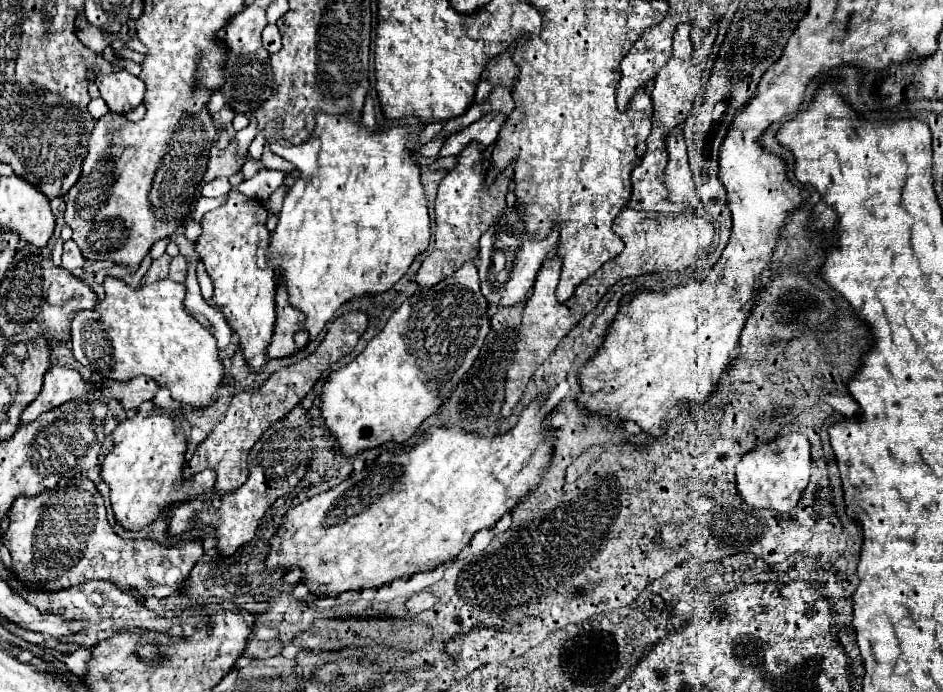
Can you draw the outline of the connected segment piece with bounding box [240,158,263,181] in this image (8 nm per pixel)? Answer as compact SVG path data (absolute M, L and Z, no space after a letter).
M249 158L249 160L245 162L245 166L240 169L243 180L245 181L252 178L257 174L257 172L259 172L259 170L261 170L261 168L263 168L263 164L261 164L261 162L255 162L253 158Z

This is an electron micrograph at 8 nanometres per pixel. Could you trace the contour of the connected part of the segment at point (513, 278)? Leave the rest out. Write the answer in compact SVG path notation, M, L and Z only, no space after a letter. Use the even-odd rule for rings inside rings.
M505 208L503 218L487 230L481 238L481 252L477 258L477 270L481 278L481 294L487 298L489 306L515 306L525 300L527 292L535 284L535 276L543 266L543 260L559 242L559 230L553 228L543 242L531 242L523 230L517 208Z

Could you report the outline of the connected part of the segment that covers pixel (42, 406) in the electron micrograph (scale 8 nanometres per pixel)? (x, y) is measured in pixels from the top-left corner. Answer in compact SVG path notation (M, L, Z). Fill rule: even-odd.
M53 366L45 374L41 394L35 398L35 402L31 402L31 406L27 406L27 410L23 410L21 424L35 422L39 418L39 414L53 410L57 406L63 406L63 404L83 396L89 390L91 390L91 386L87 382L83 382L79 372Z

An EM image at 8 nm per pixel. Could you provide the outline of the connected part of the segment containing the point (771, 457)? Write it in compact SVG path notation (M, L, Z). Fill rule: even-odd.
M785 434L777 440L757 446L747 452L737 464L737 490L739 496L751 508L769 508L777 512L789 512L797 506L803 490L809 484L811 454L809 440L803 434Z

